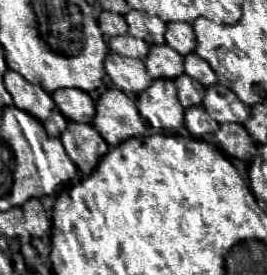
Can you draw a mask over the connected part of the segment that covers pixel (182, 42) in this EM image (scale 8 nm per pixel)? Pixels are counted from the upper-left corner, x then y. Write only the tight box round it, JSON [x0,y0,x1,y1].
[164,23,196,55]

